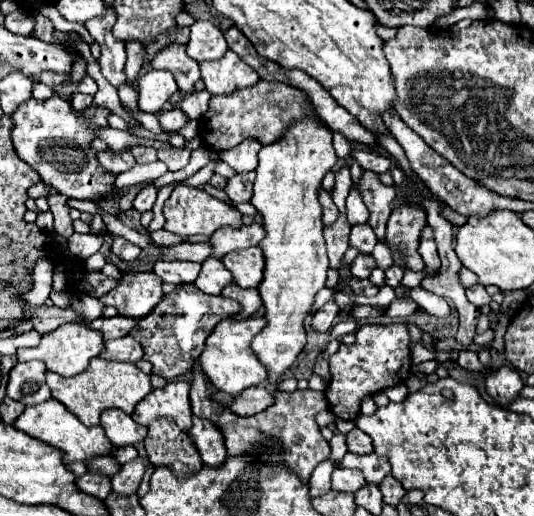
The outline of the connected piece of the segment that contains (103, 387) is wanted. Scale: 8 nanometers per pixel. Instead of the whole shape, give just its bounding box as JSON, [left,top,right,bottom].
[46,356,152,426]

